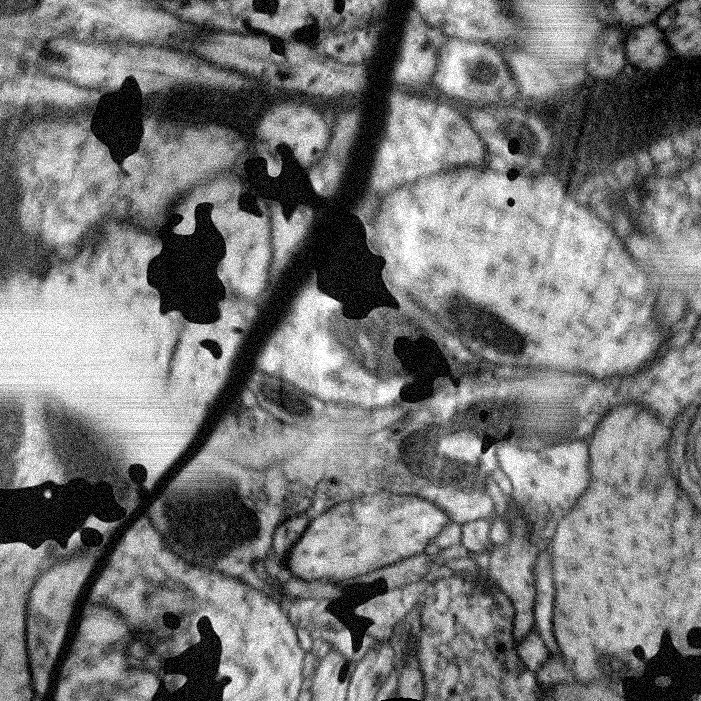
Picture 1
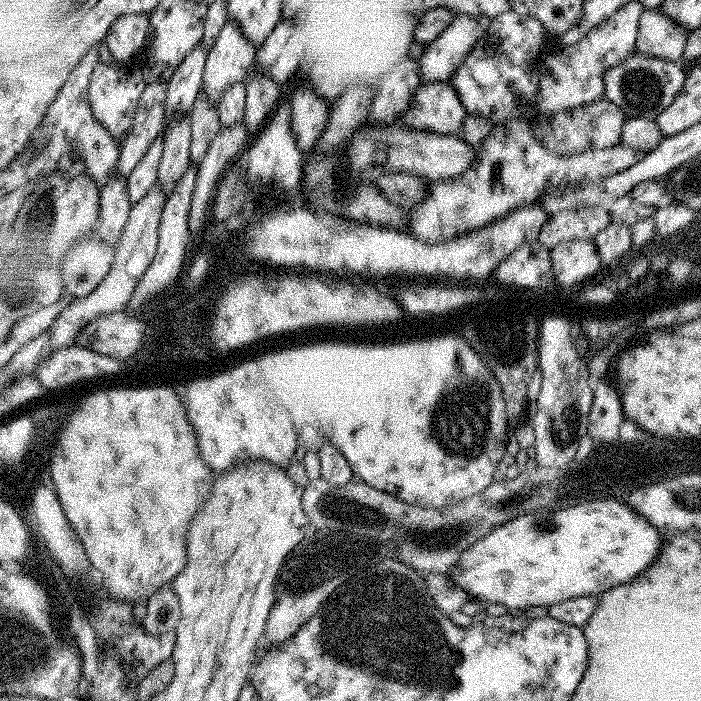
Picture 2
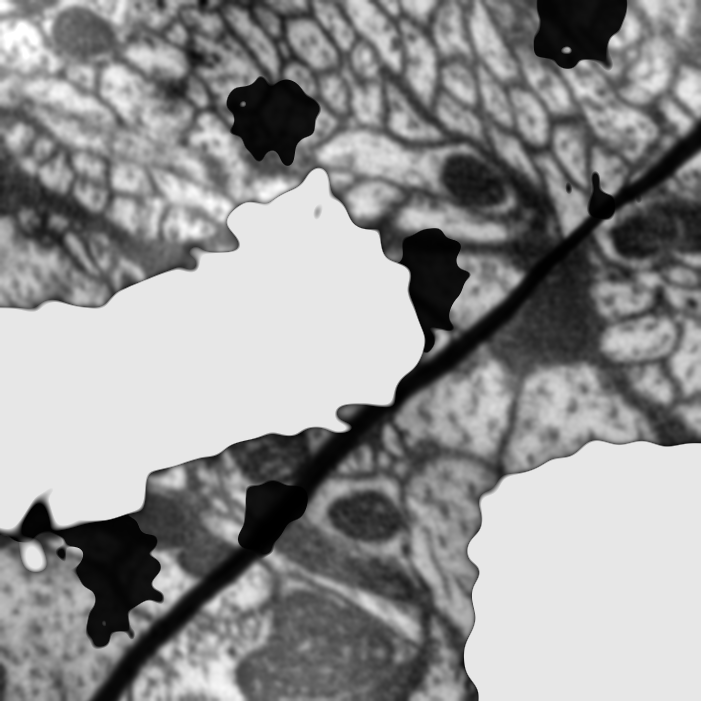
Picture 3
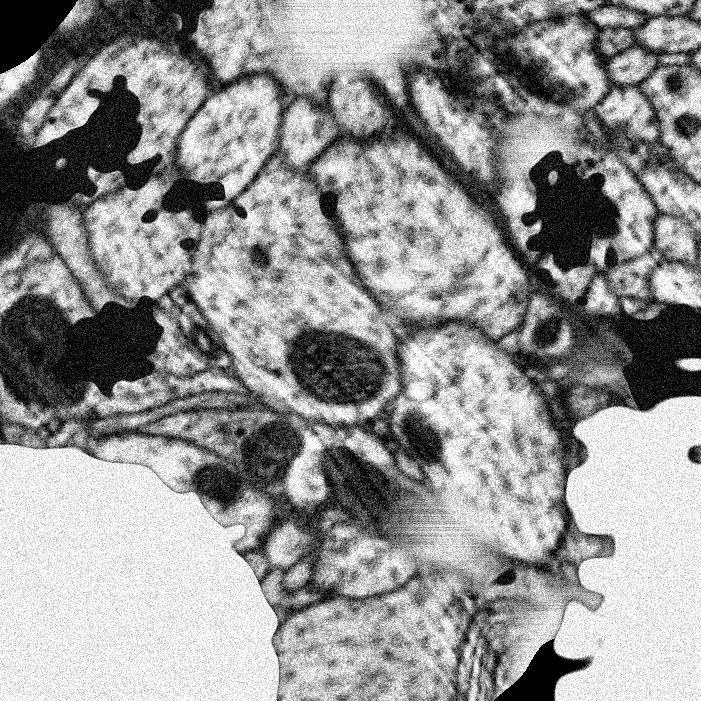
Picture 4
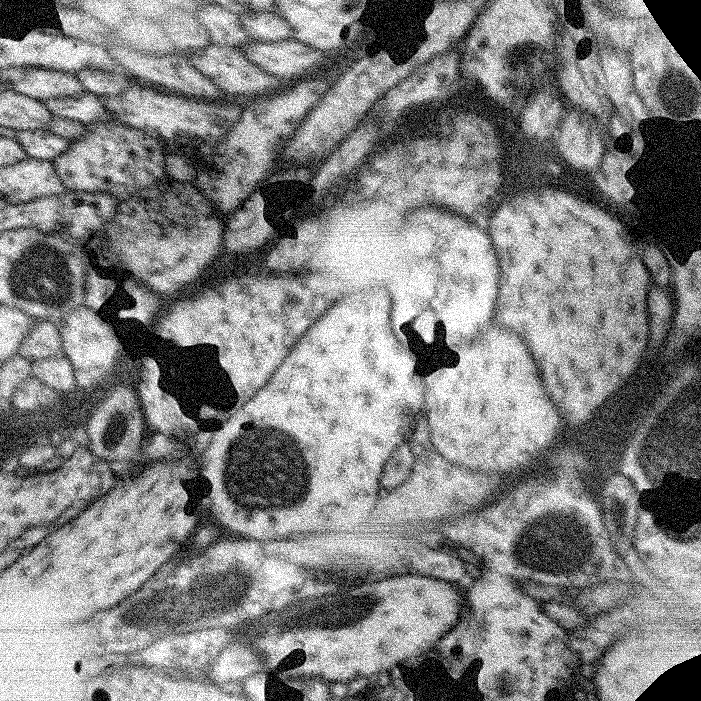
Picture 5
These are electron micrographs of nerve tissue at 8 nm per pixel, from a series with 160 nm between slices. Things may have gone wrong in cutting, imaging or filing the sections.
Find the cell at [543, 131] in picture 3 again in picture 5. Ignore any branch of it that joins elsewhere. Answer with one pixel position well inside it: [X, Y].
[258, 26]

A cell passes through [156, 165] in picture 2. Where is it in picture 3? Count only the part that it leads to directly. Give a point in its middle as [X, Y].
[568, 142]

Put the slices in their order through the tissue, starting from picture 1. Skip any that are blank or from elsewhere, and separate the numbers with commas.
1, 4, 5, 3, 2

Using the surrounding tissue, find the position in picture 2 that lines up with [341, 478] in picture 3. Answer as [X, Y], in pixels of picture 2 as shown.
[349, 477]

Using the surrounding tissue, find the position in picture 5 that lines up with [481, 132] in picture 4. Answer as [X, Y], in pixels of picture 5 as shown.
[172, 217]

